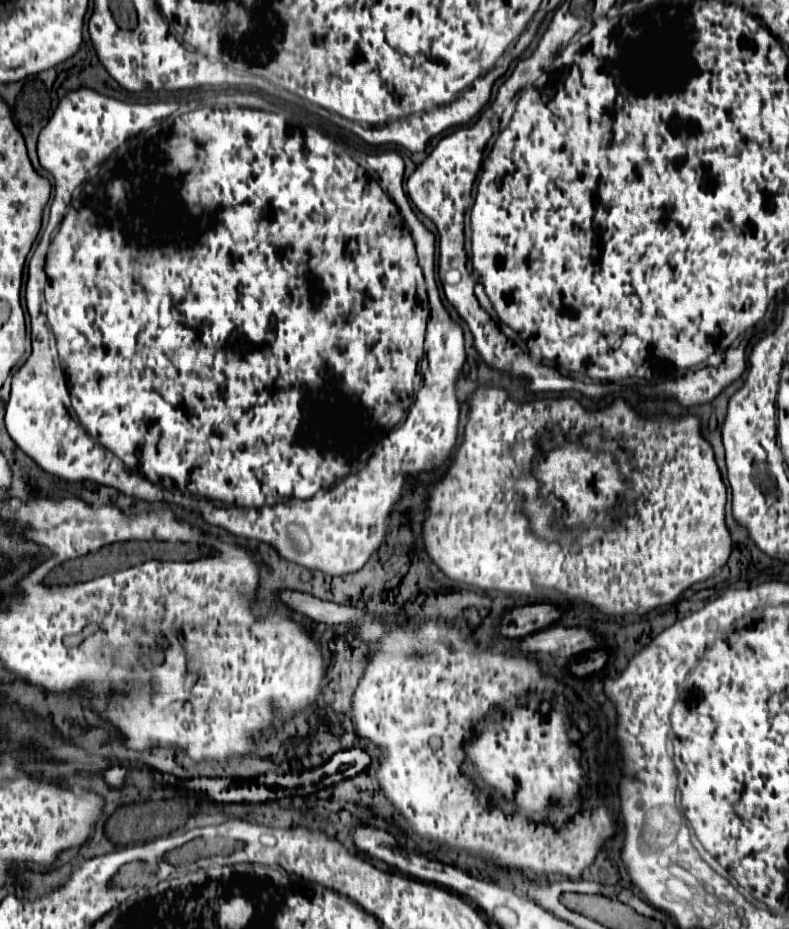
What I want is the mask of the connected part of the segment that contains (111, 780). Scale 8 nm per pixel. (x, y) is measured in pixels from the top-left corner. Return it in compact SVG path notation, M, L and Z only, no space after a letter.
M115 766L115 768L109 768L109 770L105 772L105 782L107 782L109 786L113 786L113 788L123 786L123 778L125 778L125 768Z

